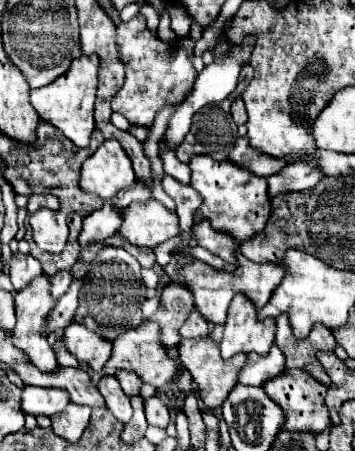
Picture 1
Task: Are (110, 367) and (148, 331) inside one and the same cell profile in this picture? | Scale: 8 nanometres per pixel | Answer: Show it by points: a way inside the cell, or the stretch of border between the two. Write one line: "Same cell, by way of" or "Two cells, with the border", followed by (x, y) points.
Same cell, by way of (128, 342)

